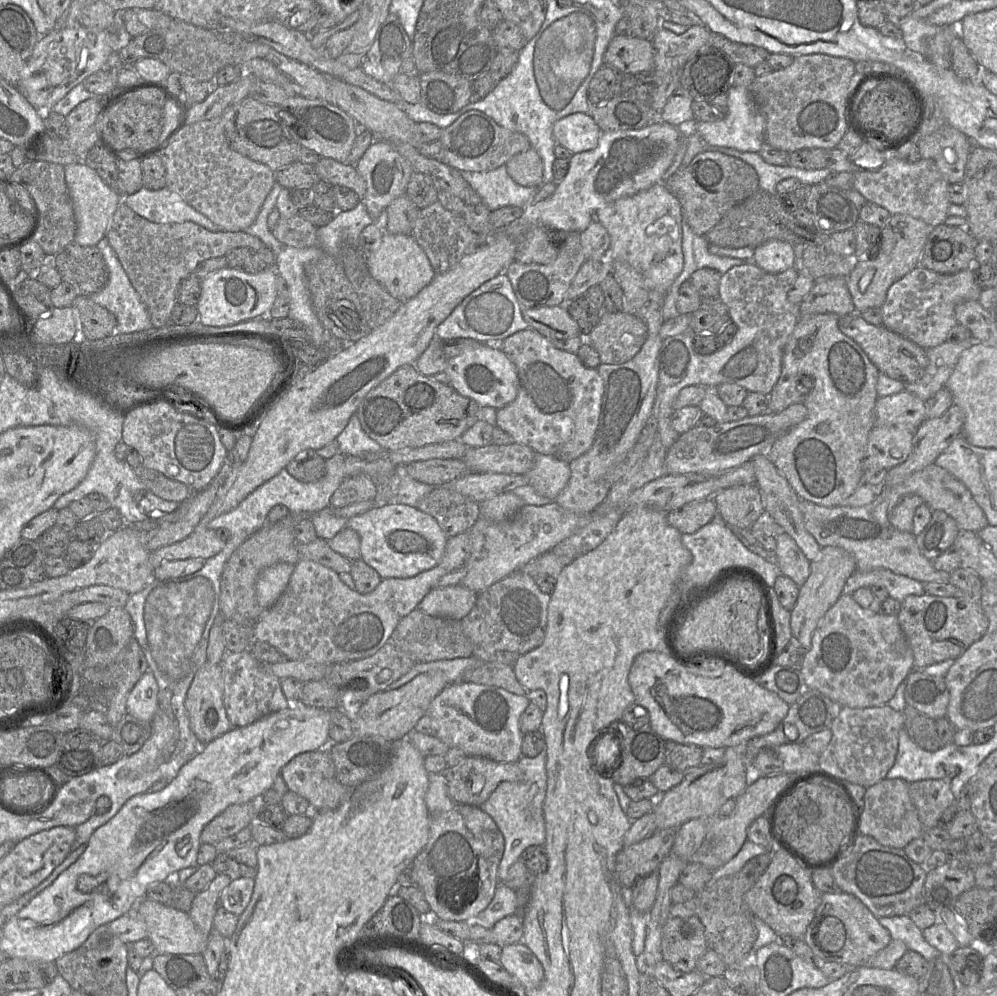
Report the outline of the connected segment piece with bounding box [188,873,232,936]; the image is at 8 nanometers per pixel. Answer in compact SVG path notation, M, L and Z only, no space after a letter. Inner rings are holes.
M226 873L217 874L203 891L196 893L188 914L202 933L210 936L214 931L213 920L221 906L222 892L231 881Z

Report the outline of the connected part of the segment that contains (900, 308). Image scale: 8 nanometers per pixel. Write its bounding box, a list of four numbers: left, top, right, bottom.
[881,265,981,350]

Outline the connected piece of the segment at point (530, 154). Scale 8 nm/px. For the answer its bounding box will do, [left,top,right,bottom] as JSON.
[505,148,543,188]

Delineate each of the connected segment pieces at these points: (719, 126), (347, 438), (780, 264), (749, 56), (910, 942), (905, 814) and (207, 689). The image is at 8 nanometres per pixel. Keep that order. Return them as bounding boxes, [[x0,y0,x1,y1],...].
[[693,87,765,152],[337,415,383,457],[753,240,796,273],[709,33,770,67],[878,915,940,961],[860,779,924,849],[185,662,232,744]]

